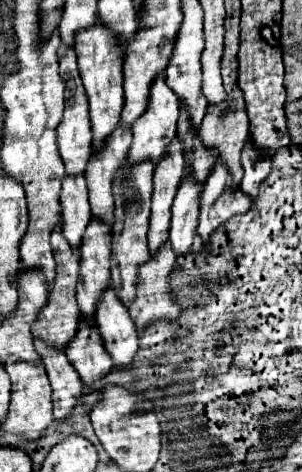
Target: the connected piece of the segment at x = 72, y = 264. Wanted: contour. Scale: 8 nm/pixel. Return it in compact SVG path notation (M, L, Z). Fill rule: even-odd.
M61 221L53 229L51 245L53 245L53 253L55 253L57 273L55 273L53 285L49 289L47 305L39 311L37 321L33 323L33 335L39 337L39 339L57 343L57 347L65 347L69 343L69 339L77 333L77 325L79 325L79 307L77 307L77 299L75 299L75 285L77 285L77 279L79 279L79 259L73 253L71 245L61 235Z

